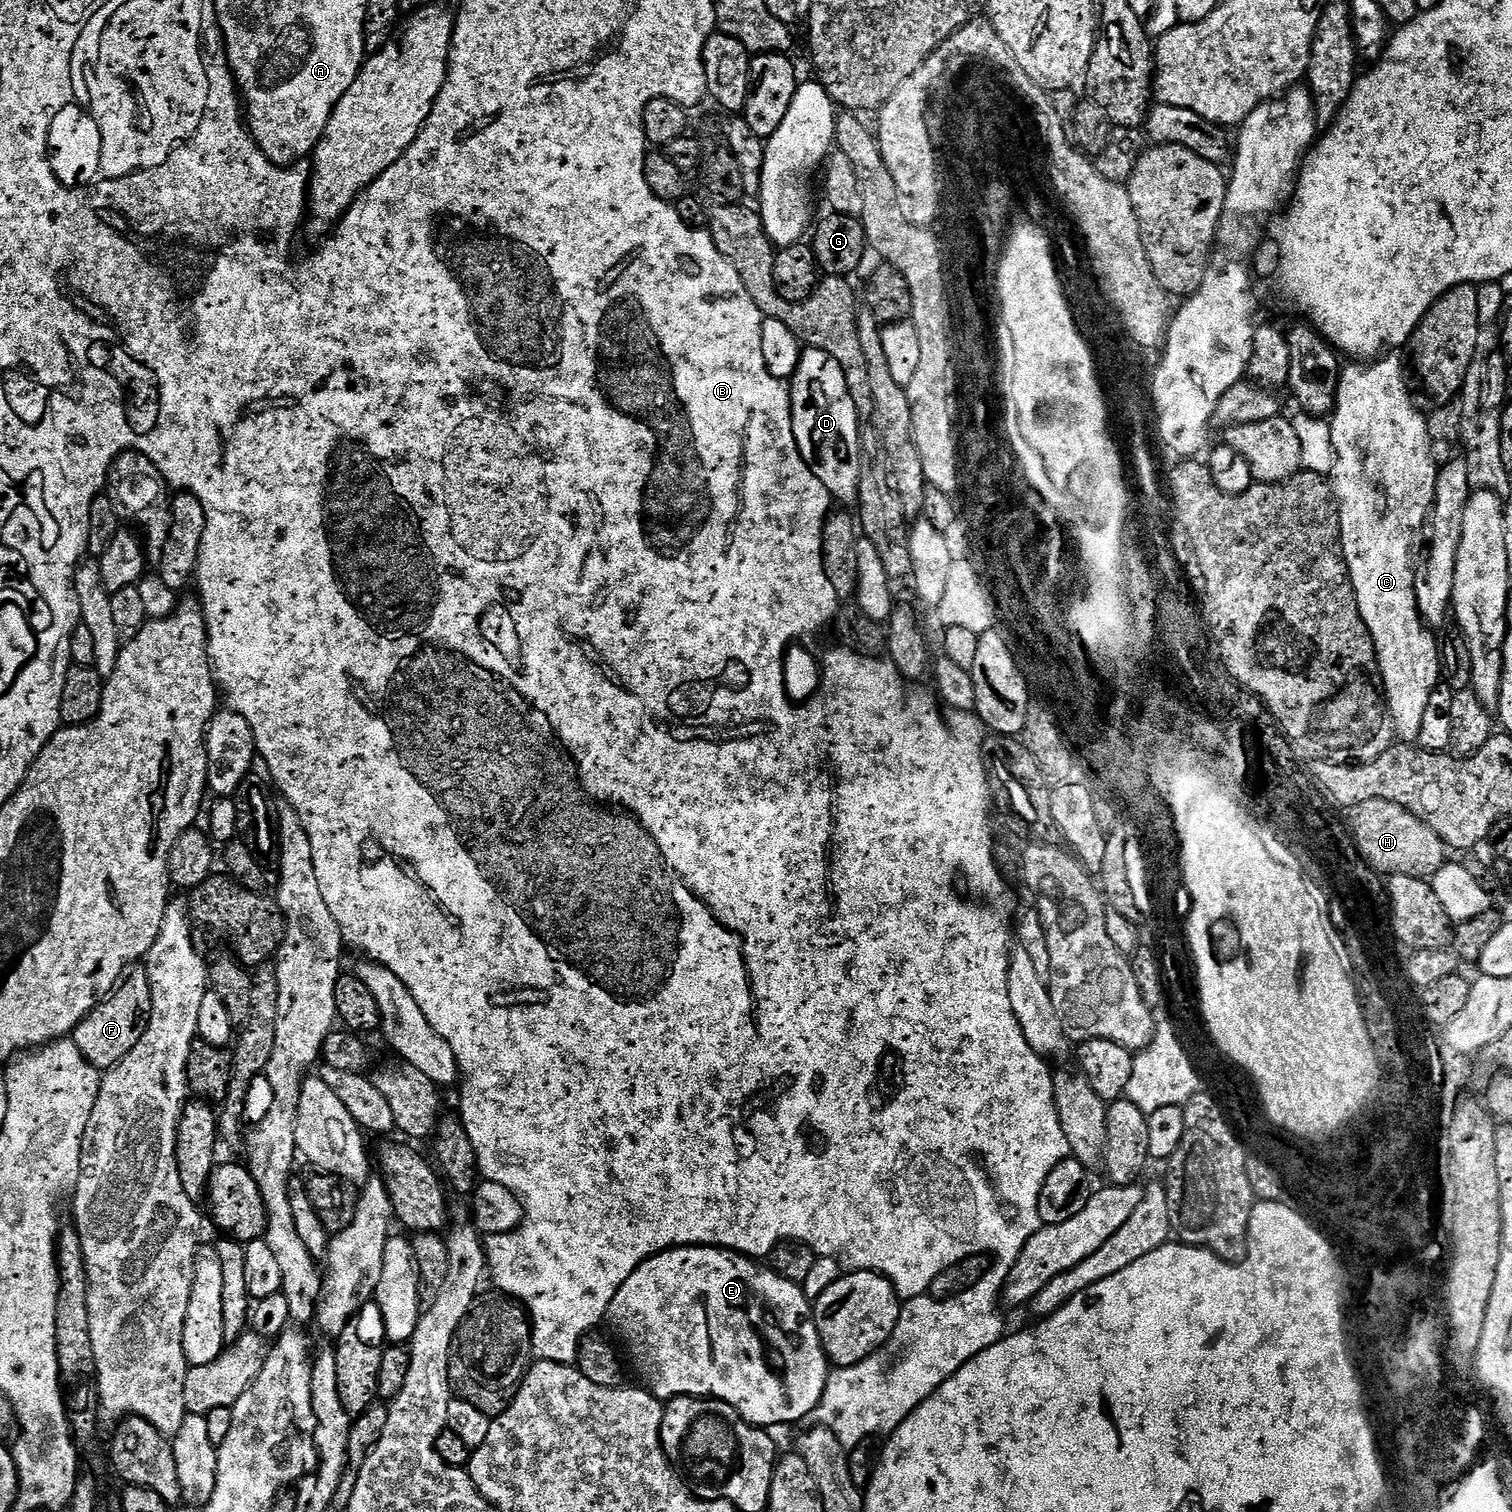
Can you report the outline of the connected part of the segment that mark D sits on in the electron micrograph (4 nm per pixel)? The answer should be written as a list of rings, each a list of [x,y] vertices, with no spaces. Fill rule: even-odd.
[[[805,347],[800,354],[796,372],[790,381],[792,393],[792,429],[794,442],[814,478],[826,486],[833,501],[840,506],[852,506],[859,501],[860,426],[854,398],[846,386],[846,374],[830,354]]]

